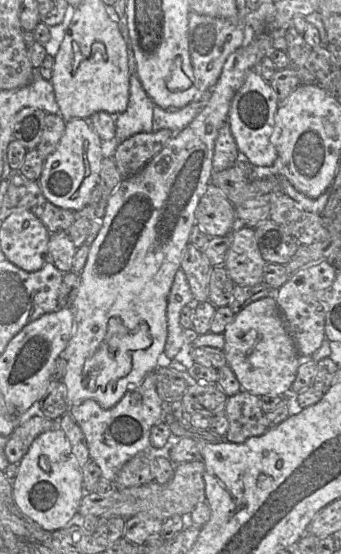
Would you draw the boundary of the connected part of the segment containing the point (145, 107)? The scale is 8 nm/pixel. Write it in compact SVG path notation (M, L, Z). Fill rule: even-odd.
M120 21L120 33L126 43L130 71L129 102L122 113L110 114L116 126L115 140L121 144L138 133L153 132L154 103L147 95L136 74L136 62L133 53L128 26Z

